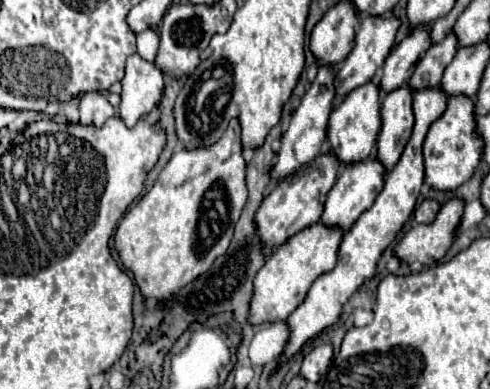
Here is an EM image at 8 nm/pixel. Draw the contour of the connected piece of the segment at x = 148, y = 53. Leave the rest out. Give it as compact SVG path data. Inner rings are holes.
M144 30L138 34L138 54L142 58L148 58L152 60L158 52L158 34L154 30Z

